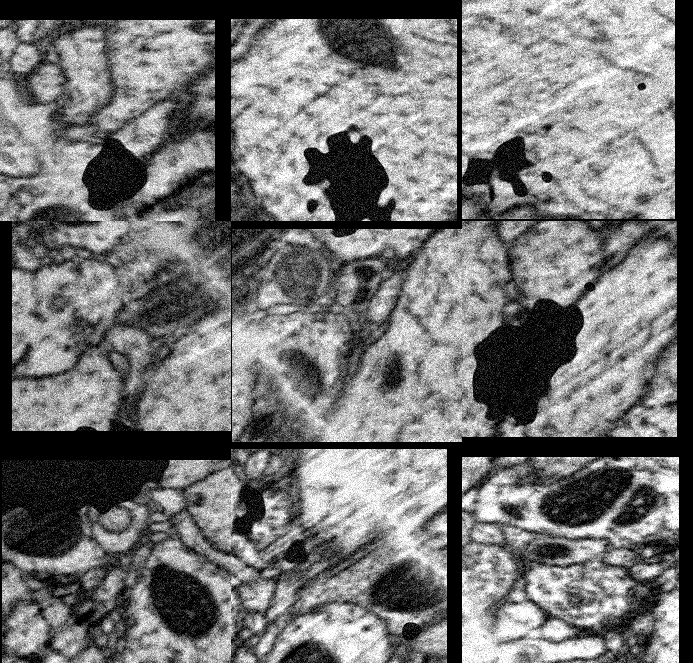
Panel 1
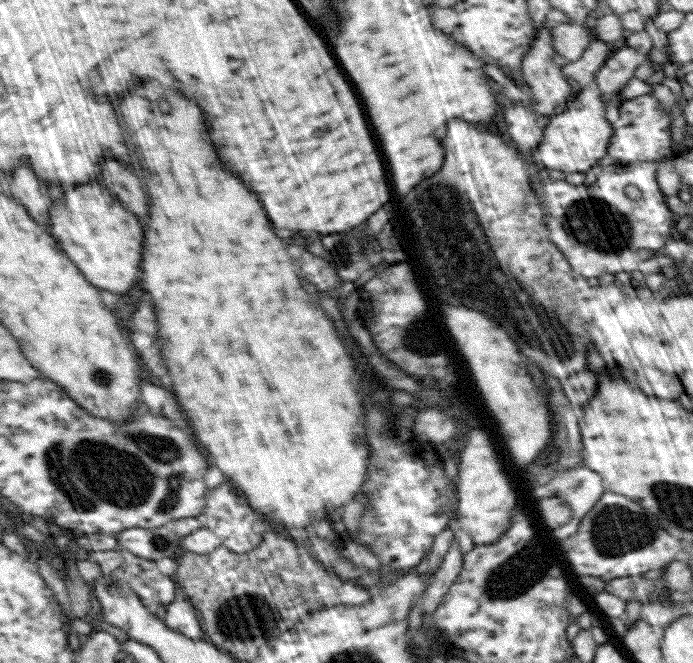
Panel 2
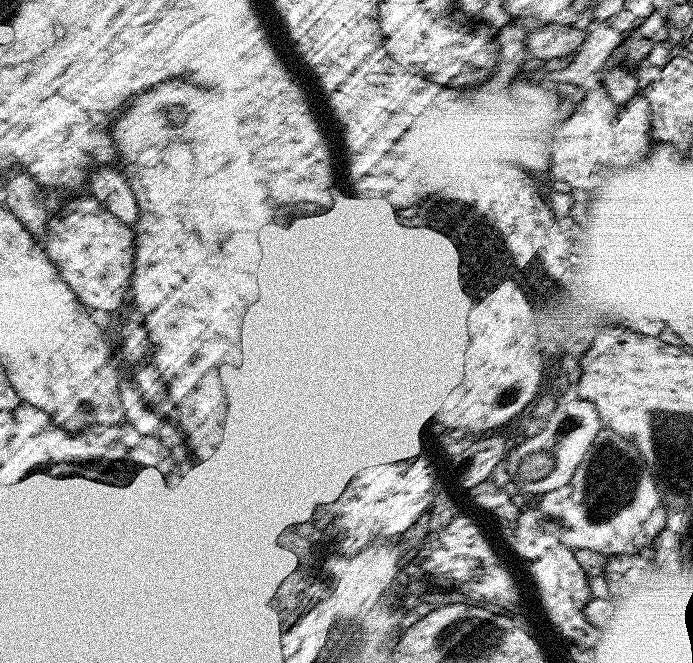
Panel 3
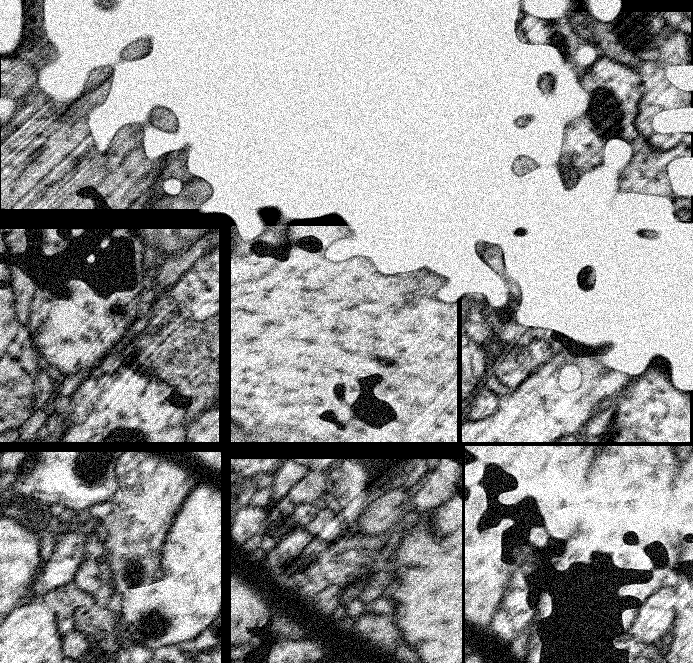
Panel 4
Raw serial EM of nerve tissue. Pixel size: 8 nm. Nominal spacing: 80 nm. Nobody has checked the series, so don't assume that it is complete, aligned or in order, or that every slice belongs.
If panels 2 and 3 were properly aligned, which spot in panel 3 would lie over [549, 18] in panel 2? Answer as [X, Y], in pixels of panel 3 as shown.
[535, 31]

